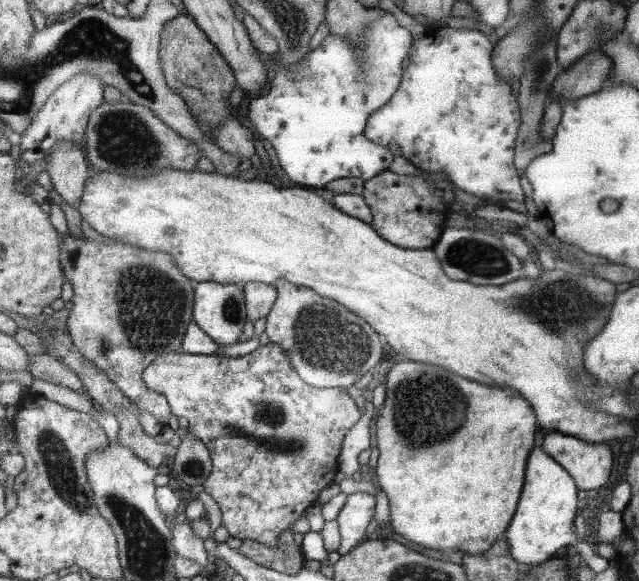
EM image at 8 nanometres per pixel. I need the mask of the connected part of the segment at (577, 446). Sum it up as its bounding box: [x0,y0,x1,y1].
[540,432,612,490]

